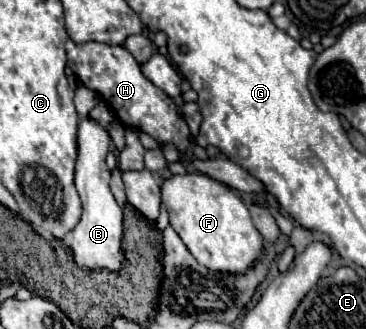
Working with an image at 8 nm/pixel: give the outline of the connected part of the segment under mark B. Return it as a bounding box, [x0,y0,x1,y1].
[64,117,122,271]

